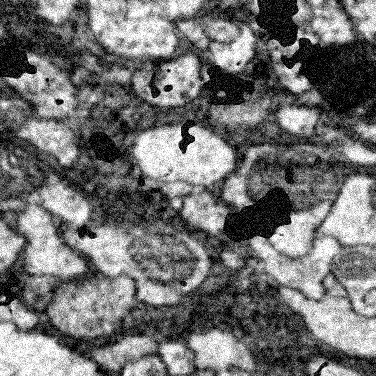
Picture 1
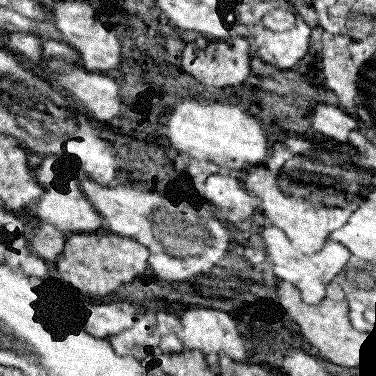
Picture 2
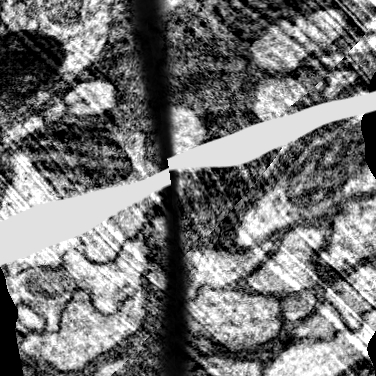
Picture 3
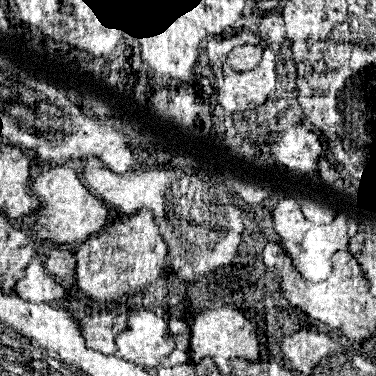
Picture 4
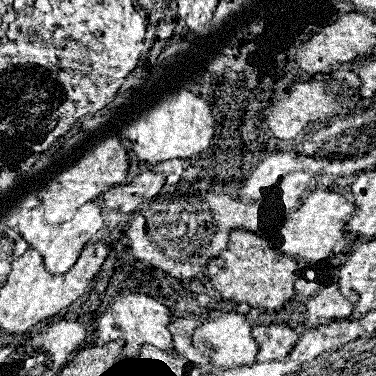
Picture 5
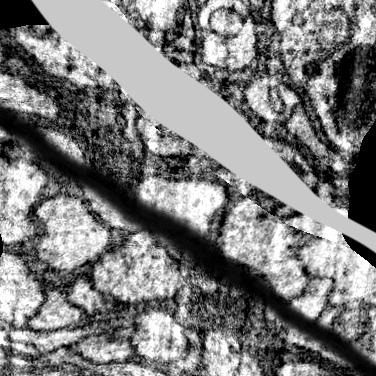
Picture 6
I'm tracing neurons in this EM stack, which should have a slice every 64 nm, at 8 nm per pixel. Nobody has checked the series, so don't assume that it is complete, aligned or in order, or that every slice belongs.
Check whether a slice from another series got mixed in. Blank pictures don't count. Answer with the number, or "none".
none

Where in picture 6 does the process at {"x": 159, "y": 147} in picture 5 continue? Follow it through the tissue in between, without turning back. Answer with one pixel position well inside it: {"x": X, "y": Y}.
{"x": 188, "y": 208}

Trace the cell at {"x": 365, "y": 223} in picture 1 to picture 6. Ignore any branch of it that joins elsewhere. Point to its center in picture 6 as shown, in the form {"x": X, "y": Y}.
{"x": 360, "y": 268}

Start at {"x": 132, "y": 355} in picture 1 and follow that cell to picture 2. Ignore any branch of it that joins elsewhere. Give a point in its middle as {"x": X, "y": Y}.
{"x": 105, "y": 319}

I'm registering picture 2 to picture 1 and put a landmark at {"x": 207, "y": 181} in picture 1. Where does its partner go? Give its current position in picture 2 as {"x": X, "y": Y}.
{"x": 239, "y": 165}

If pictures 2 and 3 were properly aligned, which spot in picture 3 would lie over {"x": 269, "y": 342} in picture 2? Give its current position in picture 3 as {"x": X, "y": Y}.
{"x": 125, "y": 375}

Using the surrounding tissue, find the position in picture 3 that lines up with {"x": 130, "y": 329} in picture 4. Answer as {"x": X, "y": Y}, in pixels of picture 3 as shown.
{"x": 212, "y": 370}

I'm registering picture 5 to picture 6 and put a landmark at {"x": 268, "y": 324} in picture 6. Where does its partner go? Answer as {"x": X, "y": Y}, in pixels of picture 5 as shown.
{"x": 101, "y": 283}

